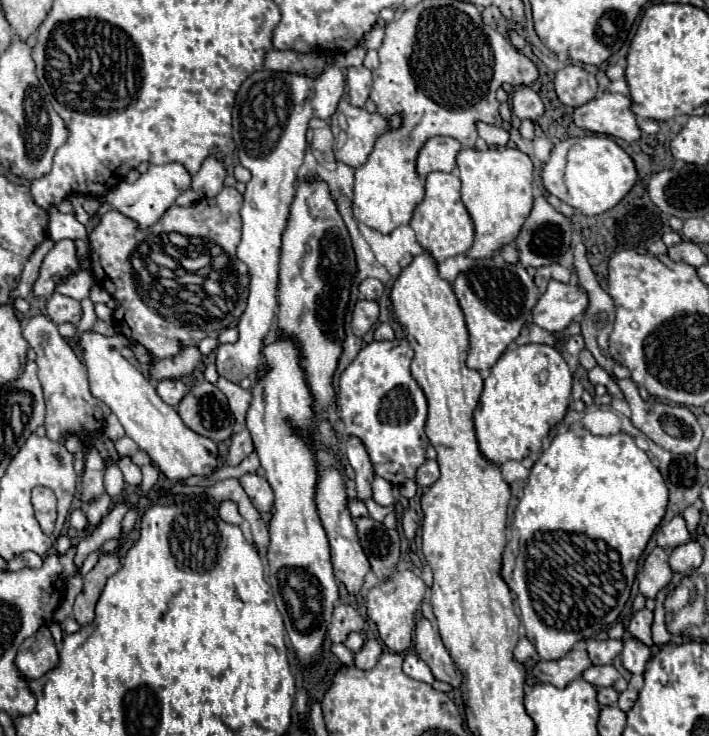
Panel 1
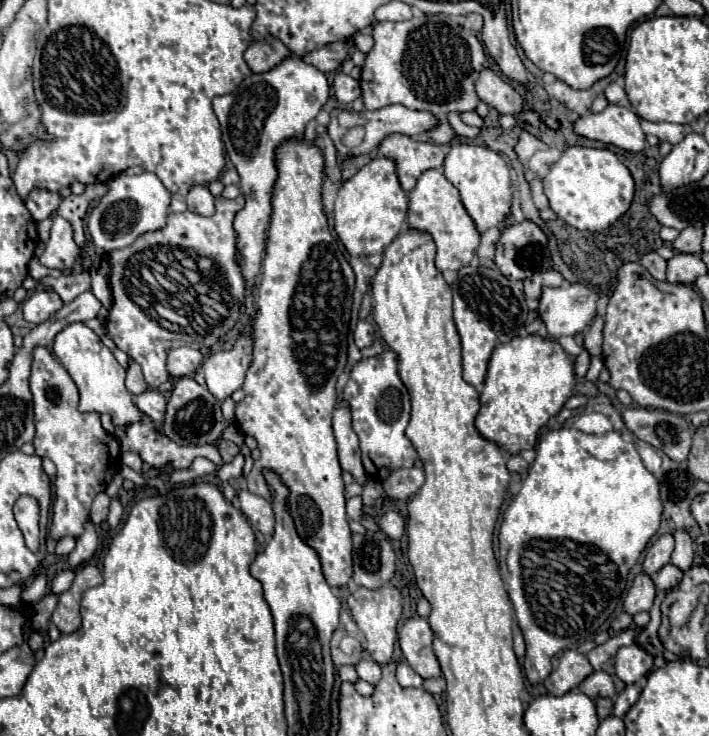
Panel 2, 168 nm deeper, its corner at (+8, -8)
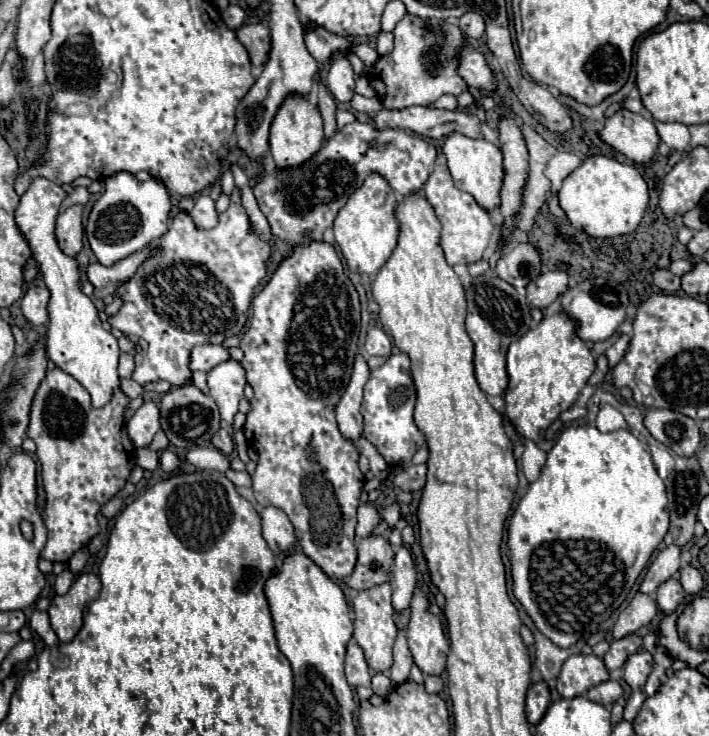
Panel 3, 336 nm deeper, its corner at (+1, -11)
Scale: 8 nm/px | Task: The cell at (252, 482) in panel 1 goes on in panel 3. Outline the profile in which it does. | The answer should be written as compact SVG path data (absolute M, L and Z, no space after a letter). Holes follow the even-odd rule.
M267 506L261 512L263 538L275 554L291 554L297 548L297 536L291 520L279 508Z

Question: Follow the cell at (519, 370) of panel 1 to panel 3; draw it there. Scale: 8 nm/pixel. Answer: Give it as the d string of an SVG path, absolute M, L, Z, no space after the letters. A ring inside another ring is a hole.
M557 312L549 318L543 318L533 330L529 330L521 340L513 342L507 352L507 374L509 374L509 386L505 392L507 402L507 418L513 422L517 432L529 440L537 440L539 432L543 432L559 414L567 408L571 408L581 388L587 384L589 376L595 370L595 358L587 344L577 336L577 322L567 312Z

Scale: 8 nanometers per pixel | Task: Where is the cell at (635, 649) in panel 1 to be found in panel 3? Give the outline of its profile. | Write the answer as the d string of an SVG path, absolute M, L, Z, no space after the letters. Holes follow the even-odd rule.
M639 650L635 654L631 654L623 666L625 676L623 680L633 688L633 690L641 690L645 686L645 680L649 676L653 668L653 656L645 650Z

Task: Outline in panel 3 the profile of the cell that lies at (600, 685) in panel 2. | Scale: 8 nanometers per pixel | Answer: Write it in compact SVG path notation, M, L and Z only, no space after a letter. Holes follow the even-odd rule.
M607 680L607 682L599 684L599 686L593 686L593 688L587 692L587 698L589 698L591 702L601 704L601 706L611 706L611 704L615 704L615 702L619 700L621 694L623 694L621 684L615 682L615 680Z

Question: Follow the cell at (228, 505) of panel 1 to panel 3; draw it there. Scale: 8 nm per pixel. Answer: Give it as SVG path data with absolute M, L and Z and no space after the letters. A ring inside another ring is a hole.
M240 429L234 434L235 448L238 453L239 458L243 462L248 462L250 460L248 455L249 444L244 434L244 429Z

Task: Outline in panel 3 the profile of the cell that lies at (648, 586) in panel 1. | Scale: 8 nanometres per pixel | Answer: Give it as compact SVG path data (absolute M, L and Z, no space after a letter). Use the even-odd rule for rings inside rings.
M639 592L629 602L629 606L619 614L619 620L615 622L613 632L611 632L613 640L619 640L619 638L623 638L627 634L633 634L639 628L647 626L653 620L655 614L657 614L657 604L651 600L651 596Z

